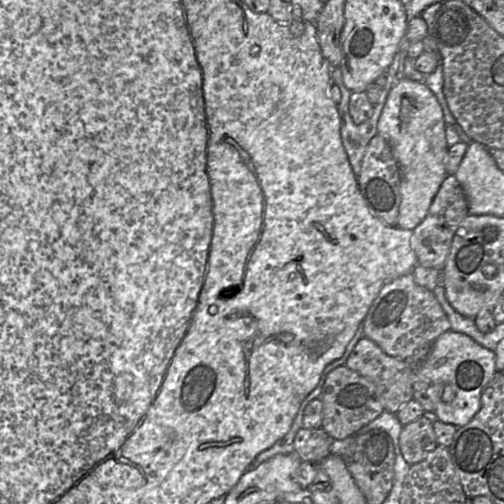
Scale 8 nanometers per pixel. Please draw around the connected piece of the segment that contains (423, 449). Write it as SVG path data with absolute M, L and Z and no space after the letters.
M425 416L402 427L399 446L409 465L424 460L437 447L432 421Z

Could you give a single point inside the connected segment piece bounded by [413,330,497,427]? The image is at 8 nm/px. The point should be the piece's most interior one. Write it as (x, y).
(455, 359)

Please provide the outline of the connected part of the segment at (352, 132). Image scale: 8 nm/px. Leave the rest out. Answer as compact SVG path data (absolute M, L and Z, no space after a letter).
M405 33L398 45L393 61L388 68L390 77L383 87L378 102L374 105L373 114L361 124L355 124L350 116L349 100L351 91L347 89L344 84L340 67L331 67L332 77L341 93L341 99L337 104L337 110L340 119L342 143L355 176L360 174L366 148L371 138L377 134L379 117L392 86L395 81L400 78L400 76L398 76L399 63L401 62L401 65L403 65L403 62L405 62L410 43L411 41L407 39Z

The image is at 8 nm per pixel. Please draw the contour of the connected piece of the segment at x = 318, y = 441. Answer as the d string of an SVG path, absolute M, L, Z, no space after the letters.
M300 428L294 438L294 454L304 462L319 464L330 453L334 439L323 428Z

